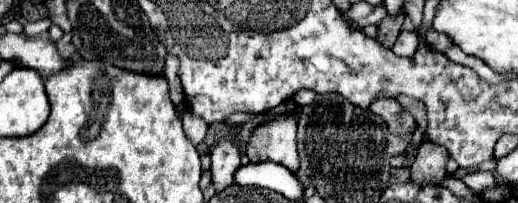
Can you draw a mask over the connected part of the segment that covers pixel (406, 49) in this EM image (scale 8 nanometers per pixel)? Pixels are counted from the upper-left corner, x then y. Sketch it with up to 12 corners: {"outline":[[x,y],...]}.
{"outline":[[400,33],[392,51],[412,57],[418,49],[418,33]]}

